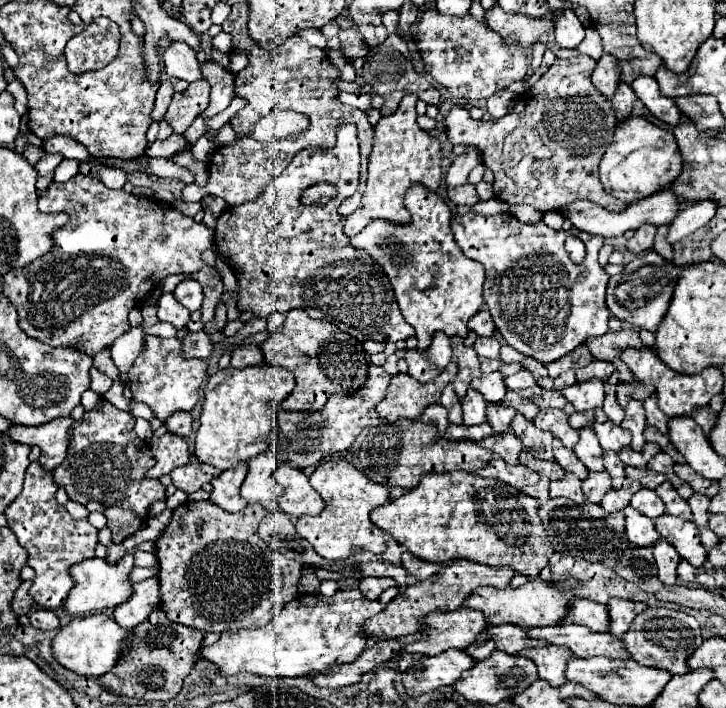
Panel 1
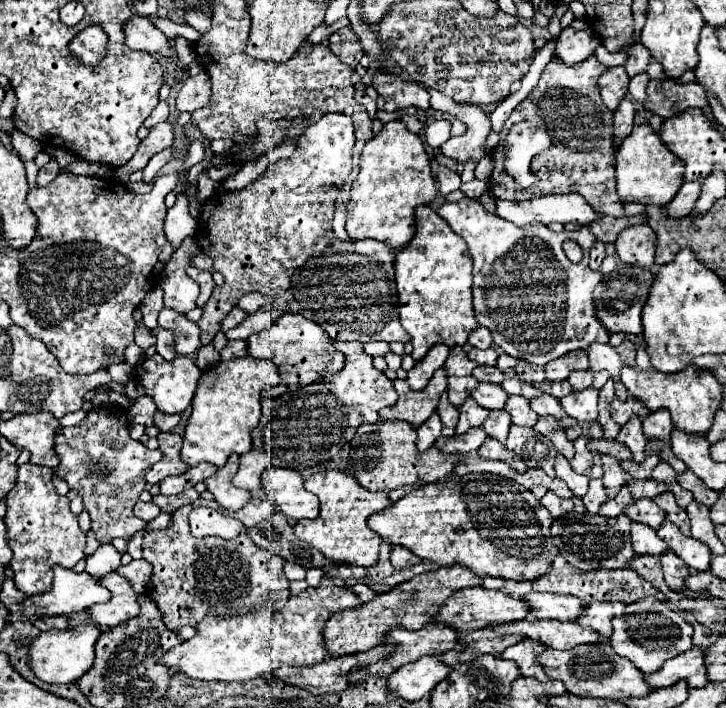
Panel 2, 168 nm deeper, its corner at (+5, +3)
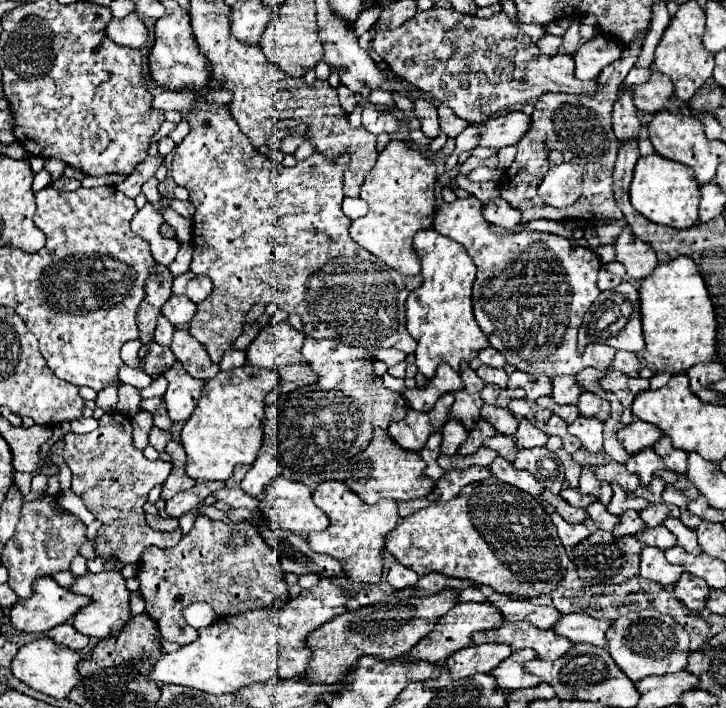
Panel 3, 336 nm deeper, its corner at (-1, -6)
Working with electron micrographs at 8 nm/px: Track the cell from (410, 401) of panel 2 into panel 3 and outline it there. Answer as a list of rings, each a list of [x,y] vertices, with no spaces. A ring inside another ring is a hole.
[[[453,393],[441,395],[431,411],[415,411],[407,409],[407,417],[403,421],[395,421],[389,425],[389,435],[403,447],[411,451],[421,451],[431,433],[441,431],[445,421],[449,419],[449,409],[453,405]]]

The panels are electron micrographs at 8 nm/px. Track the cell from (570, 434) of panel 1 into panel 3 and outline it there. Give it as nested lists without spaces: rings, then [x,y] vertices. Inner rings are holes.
[[[569,461],[567,463],[567,469],[565,469],[565,479],[569,481],[569,485],[573,489],[579,487],[579,475],[581,475],[581,465],[575,463],[575,461]]]

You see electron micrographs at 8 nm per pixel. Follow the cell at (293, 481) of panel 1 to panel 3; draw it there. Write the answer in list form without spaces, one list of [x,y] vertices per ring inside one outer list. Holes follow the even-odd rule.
[[[277,477],[267,485],[265,517],[271,529],[287,529],[293,533],[323,531],[329,527],[329,517],[313,503],[305,483]]]

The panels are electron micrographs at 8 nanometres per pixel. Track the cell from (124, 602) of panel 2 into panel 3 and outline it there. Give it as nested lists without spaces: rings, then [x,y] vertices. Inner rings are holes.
[[[101,571],[101,573],[87,573],[83,577],[77,577],[75,585],[69,587],[71,591],[75,593],[81,593],[81,595],[87,595],[91,597],[91,603],[89,607],[81,609],[75,619],[73,619],[73,625],[77,631],[81,631],[83,635],[87,637],[99,637],[99,639],[105,639],[105,637],[111,637],[111,635],[117,635],[125,623],[131,619],[131,611],[129,611],[129,589],[125,585],[125,579],[123,575],[119,575],[119,571]]]

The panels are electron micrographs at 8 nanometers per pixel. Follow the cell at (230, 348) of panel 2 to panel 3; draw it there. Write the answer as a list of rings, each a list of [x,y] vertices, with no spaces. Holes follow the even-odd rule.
[[[229,349],[229,351],[227,351],[227,355],[223,355],[223,359],[221,359],[219,367],[229,371],[229,369],[235,369],[235,367],[243,367],[245,363],[247,363],[247,355],[245,355],[245,351]]]

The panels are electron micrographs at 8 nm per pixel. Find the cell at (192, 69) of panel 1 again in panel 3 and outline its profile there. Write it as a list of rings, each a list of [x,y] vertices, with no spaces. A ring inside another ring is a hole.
[[[135,11],[129,13],[123,19],[113,19],[113,23],[109,23],[105,33],[117,45],[131,47],[131,49],[141,49],[141,47],[145,47],[149,43],[147,25],[139,19],[139,15]]]

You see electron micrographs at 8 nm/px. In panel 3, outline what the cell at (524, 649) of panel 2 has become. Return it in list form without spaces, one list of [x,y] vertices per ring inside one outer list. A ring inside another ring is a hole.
[[[513,651],[513,655],[509,655],[505,661],[501,661],[491,673],[495,675],[497,683],[501,683],[501,689],[523,689],[523,687],[537,687],[541,683],[541,679],[537,679],[537,675],[531,675],[523,669],[525,657],[523,651]]]

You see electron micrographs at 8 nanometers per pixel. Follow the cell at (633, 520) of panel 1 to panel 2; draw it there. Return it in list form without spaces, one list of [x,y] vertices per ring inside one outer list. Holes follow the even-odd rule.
[[[639,522],[631,524],[631,542],[635,554],[651,554],[651,556],[661,556],[667,552],[667,544],[659,540],[657,532],[651,530],[649,526],[643,526]]]

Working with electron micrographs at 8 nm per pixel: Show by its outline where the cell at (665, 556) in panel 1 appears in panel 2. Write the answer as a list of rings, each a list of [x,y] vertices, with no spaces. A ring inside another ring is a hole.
[[[667,550],[667,554],[661,556],[661,566],[663,566],[665,582],[669,584],[669,588],[675,592],[683,592],[687,574],[691,574],[693,570],[689,566],[683,566],[683,560],[675,558],[675,554],[671,554],[671,550]]]

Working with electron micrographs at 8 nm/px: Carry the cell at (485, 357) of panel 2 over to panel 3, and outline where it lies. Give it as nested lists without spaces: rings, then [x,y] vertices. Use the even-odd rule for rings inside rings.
[[[481,365],[477,369],[477,375],[485,381],[485,383],[493,383],[493,385],[499,385],[499,387],[507,387],[507,373],[505,369],[495,369],[495,367],[485,367]]]

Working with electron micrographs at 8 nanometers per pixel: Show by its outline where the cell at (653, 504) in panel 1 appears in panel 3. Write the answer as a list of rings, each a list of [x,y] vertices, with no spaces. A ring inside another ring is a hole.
[[[661,525],[661,527],[647,527],[645,531],[637,533],[637,539],[643,545],[651,545],[651,547],[659,547],[659,549],[669,549],[669,547],[677,545],[677,539],[673,537],[673,533],[667,531],[665,525]]]

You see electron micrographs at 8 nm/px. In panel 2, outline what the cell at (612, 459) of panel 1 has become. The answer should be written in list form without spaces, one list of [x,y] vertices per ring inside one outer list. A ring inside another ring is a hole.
[[[603,456],[601,460],[603,460],[603,468],[605,468],[603,486],[607,490],[615,492],[615,490],[619,490],[631,482],[631,476],[627,472],[623,472],[623,468],[619,466],[619,462],[613,456]]]

